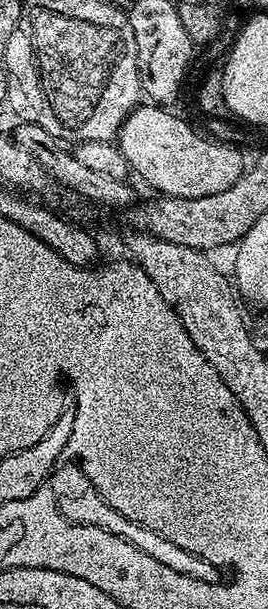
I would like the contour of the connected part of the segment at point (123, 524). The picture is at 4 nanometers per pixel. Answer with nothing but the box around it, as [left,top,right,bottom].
[51,461,219,582]

